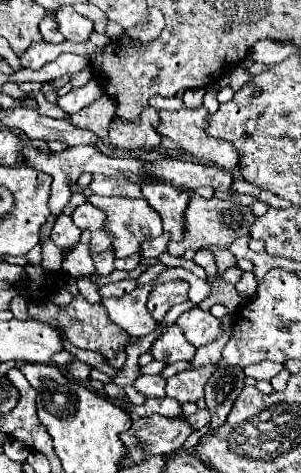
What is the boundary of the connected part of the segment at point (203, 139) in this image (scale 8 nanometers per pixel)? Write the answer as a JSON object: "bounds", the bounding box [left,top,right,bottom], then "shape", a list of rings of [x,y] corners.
{"bounds":[157,105,239,169],"shape":[[[201,105],[201,107],[195,107],[195,109],[179,109],[179,111],[165,111],[161,109],[159,111],[159,125],[157,125],[157,133],[159,135],[167,135],[171,137],[181,149],[189,151],[191,155],[195,155],[197,159],[203,159],[207,163],[213,163],[217,167],[223,167],[223,169],[233,169],[237,163],[239,163],[239,155],[237,151],[233,149],[233,145],[229,141],[221,141],[221,139],[213,139],[205,133],[205,123],[207,123],[207,109]]]}

